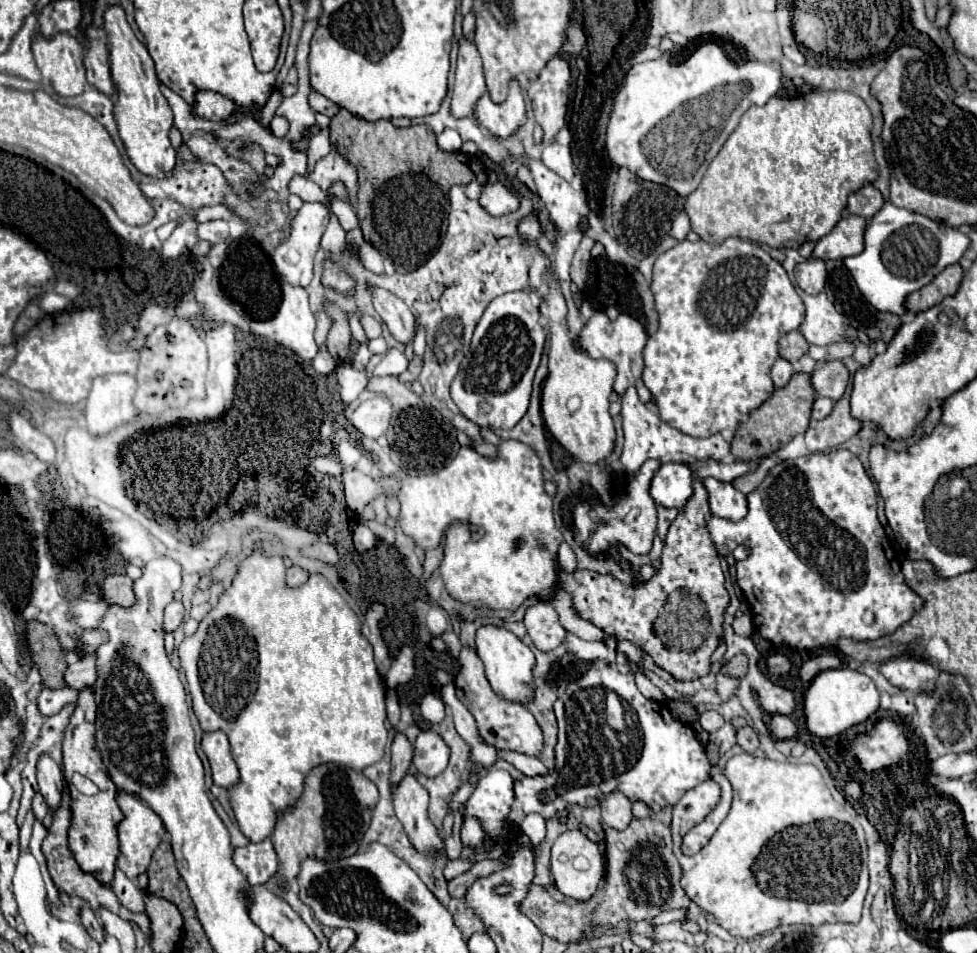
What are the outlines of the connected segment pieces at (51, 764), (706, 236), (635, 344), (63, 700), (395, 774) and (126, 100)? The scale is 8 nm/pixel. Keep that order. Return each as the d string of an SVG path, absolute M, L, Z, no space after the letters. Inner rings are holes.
M43 755L39 759L37 781L39 781L39 793L45 797L47 805L55 807L55 803L59 803L59 791L63 791L63 775L61 767L49 755Z
M809 91L803 97L795 97L795 99L783 99L783 97L771 97L765 105L751 105L739 125L735 127L735 131L729 135L729 139L725 141L725 145L721 147L721 151L717 153L717 157L711 161L709 169L705 171L699 187L687 197L685 203L685 211L691 219L691 229L707 243L721 243L729 237L739 237L739 239L749 239L749 241L757 241L757 243L765 243L769 247L775 249L799 249L803 243L807 241L819 241L823 235L827 235L837 221L841 219L845 207L847 207L847 197L855 191L859 191L861 187L873 183L879 175L877 169L877 161L873 157L873 141L871 141L871 125L873 125L873 115L867 107L867 103L863 103L863 99L859 99L853 93L847 91Z
M595 311L589 321L583 325L583 329L579 331L579 345L581 349L585 349L593 359L609 359L617 365L617 379L615 379L615 393L619 397L625 395L627 387L635 387L637 393L639 393L639 399L643 403L651 401L651 393L649 389L645 387L643 379L641 379L641 373L643 373L643 347L647 343L647 333L643 329L643 325L629 317L629 315L619 315L617 321L609 321L609 317L603 313L603 311Z
M43 689L39 699L37 699L37 705L39 705L39 711L43 715L55 715L59 713L67 703L75 703L79 691L77 689Z
M397 733L395 741L393 741L393 747L391 747L391 753L393 753L393 761L391 761L391 787L397 787L401 783L401 779L405 777L409 765L411 765L411 757L413 757L413 745L407 741L405 735Z
M109 7L105 13L105 31L111 43L111 75L117 87L115 119L119 135L125 143L127 155L133 165L151 177L165 177L177 163L177 151L171 147L169 129L173 127L173 111L159 89L159 79L153 67L153 59L145 45L133 35L125 11L121 7Z

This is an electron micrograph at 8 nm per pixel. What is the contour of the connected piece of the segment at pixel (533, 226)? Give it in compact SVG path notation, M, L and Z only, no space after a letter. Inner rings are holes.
M525 217L525 219L519 223L519 233L525 235L527 239L531 239L531 241L539 241L539 237L541 237L541 223L539 223L537 219Z

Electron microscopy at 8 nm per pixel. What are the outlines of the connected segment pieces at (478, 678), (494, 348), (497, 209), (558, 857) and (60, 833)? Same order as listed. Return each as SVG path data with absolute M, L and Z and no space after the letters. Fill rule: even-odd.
M463 647L461 657L459 657L459 665L461 671L455 677L455 687L457 687L457 695L459 701L471 711L471 715L477 721L479 727L479 735L495 745L501 751L515 751L515 753L523 753L523 755L531 755L531 757L539 757L543 751L543 733L541 727L537 725L535 717L519 703L509 703L505 699L501 699L489 685L485 673L483 673L483 663L477 657L475 651Z
M525 287L499 295L481 317L473 333L471 349L461 361L451 385L451 397L459 411L479 427L511 429L527 413L531 383L541 363L547 337L545 327L539 323L541 303L541 295Z
M487 181L479 195L479 205L493 217L503 217L521 207L521 197L501 181Z
M579 829L573 831L565 831L559 835L559 839L555 841L553 849L551 849L551 875L553 875L553 883L555 887L571 899L577 901L585 901L589 899L599 881L603 879L603 859L601 859L601 849L597 843L593 843L591 839L587 839Z
M65 789L61 807L59 807L57 811L53 811L53 825L51 825L51 829L49 829L49 833L47 833L45 841L43 841L43 853L45 853L45 857L47 857L47 867L49 867L49 873L51 873L53 881L55 881L55 885L59 887L61 893L65 893L65 895L69 895L69 897L71 897L71 895L77 895L77 897L89 901L91 909L97 911L99 907L107 907L109 911L117 913L119 917L123 917L123 919L127 919L127 921L131 921L131 923L137 923L145 935L151 935L151 925L149 925L149 919L147 919L145 913L131 913L129 909L125 909L125 907L119 903L119 899L117 899L117 895L111 891L111 887L101 885L93 875L87 875L87 873L83 873L83 871L79 869L79 865L77 865L73 853L71 853L69 847L67 847L67 831L69 831L69 825L71 825L69 803L71 803L69 791Z

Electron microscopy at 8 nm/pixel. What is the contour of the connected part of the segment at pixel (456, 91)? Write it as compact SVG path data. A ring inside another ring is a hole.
M461 39L455 87L453 87L453 97L451 97L451 115L457 119L473 115L475 103L485 93L487 93L487 87L485 87L479 51L471 41Z

